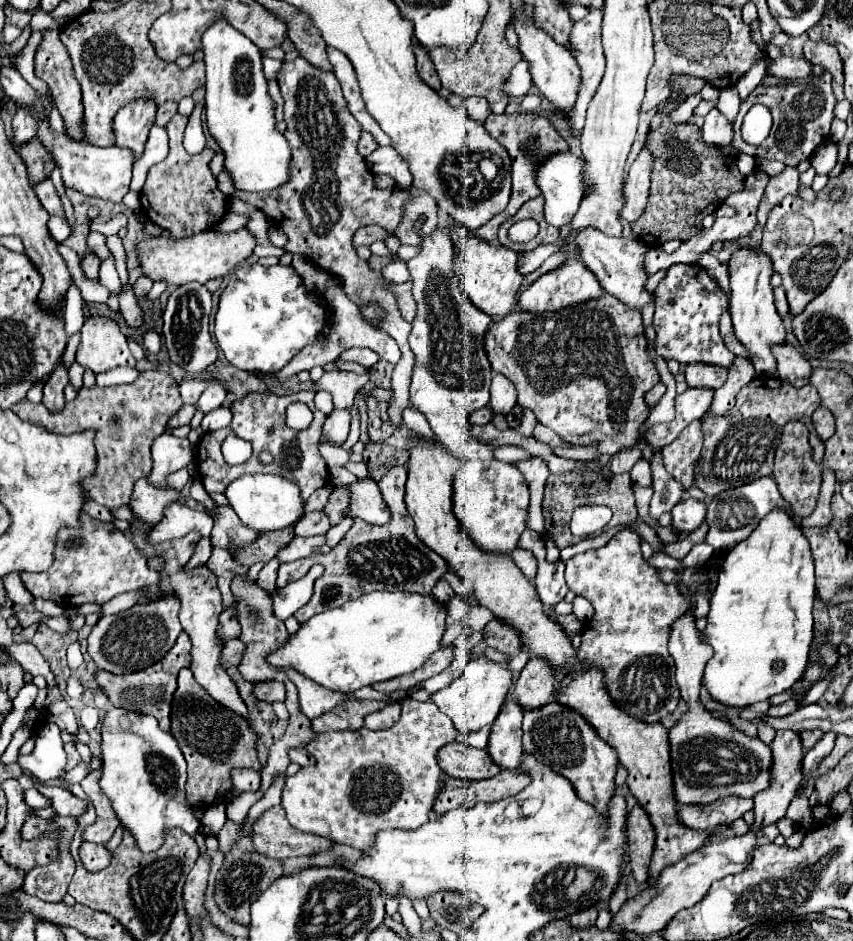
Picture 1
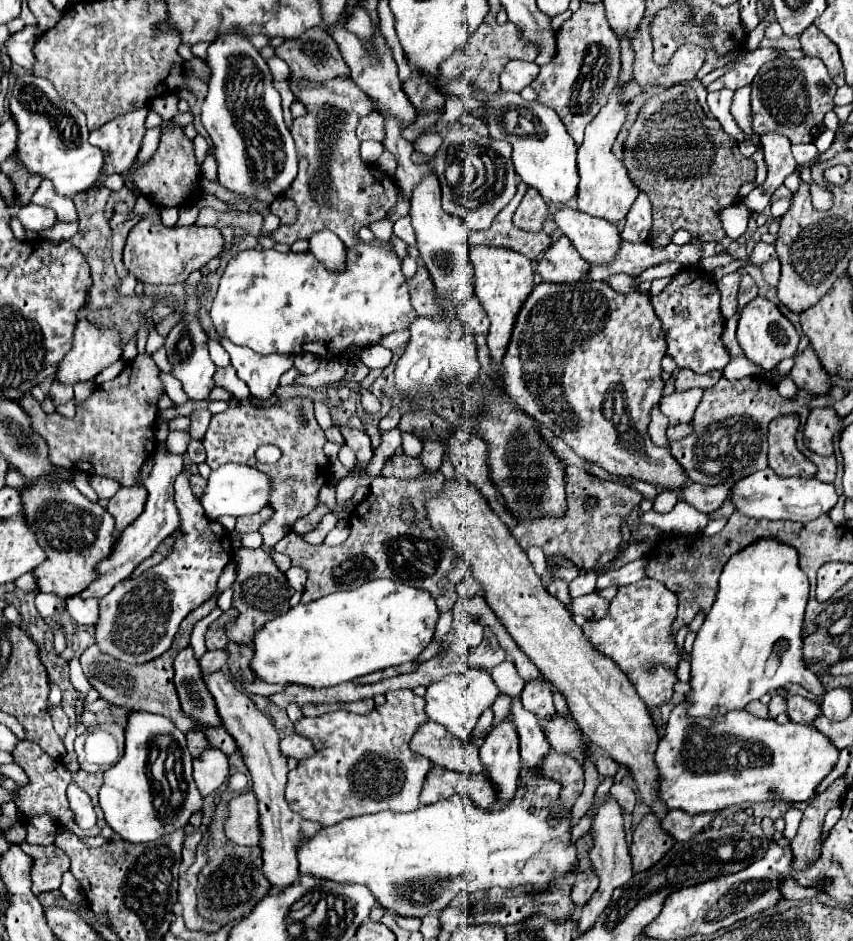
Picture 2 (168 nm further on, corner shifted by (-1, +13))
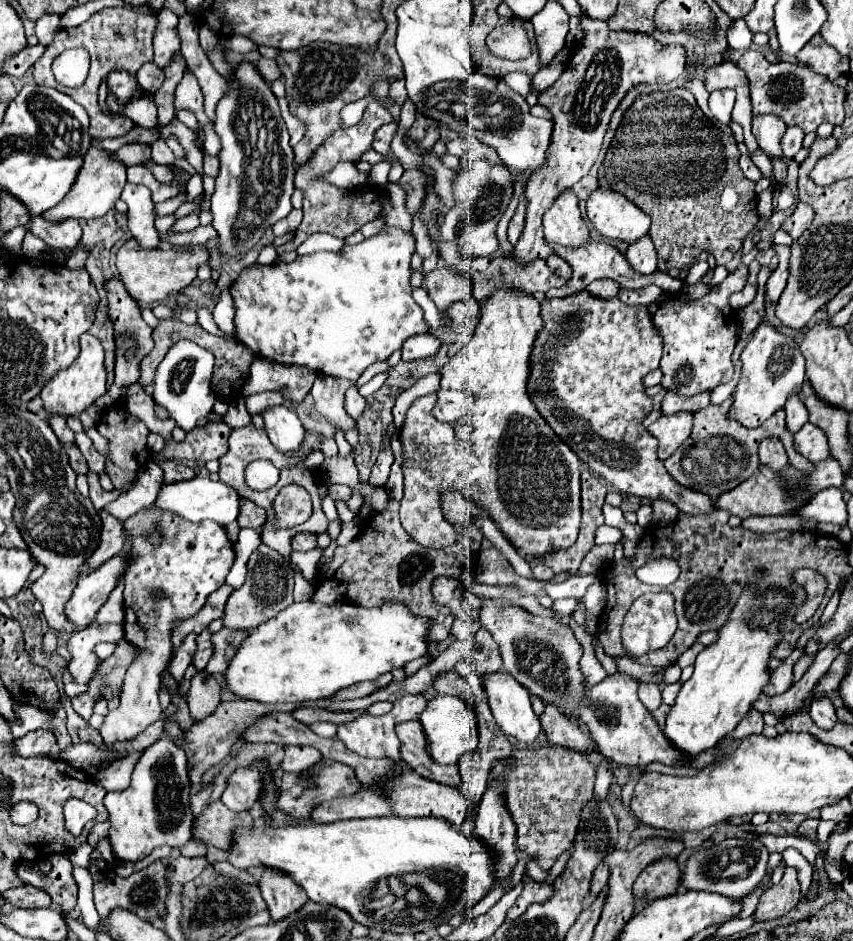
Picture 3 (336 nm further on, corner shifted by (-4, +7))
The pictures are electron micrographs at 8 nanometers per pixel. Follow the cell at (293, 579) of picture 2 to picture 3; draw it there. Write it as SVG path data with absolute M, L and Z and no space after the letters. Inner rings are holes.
M315 548L307 552L293 551L289 556L289 559L296 567L300 567L305 579L310 583L313 583L317 576L316 564L322 556L322 553L323 549L319 548Z

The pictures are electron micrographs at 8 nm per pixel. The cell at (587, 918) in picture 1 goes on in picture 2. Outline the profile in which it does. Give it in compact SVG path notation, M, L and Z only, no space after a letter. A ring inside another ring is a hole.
M582 871L576 875L576 883L572 887L572 901L578 907L584 907L592 893L598 889L598 877L592 871Z

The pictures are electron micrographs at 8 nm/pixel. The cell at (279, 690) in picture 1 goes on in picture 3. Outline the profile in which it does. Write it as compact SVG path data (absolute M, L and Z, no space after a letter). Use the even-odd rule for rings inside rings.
M225 625L221 627L219 633L211 635L211 643L213 643L213 657L207 663L205 671L207 673L223 673L227 669L229 659L233 657L233 653L237 651L237 647L241 645L241 641L249 635L249 631L237 631L237 629L227 629Z

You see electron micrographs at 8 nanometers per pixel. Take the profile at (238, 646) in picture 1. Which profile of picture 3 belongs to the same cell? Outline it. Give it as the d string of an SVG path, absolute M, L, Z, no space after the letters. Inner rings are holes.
M199 671L193 675L191 689L187 695L187 705L189 705L189 713L191 713L191 717L195 717L195 721L203 721L217 709L219 691L221 691L219 683L209 673Z

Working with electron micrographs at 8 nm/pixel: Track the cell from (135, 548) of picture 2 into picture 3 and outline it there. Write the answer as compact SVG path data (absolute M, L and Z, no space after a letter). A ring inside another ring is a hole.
M123 553L79 579L71 599L65 605L67 621L71 621L75 627L87 627L95 619L101 605L105 605L109 593L117 583L117 577L125 573L125 567L127 557Z

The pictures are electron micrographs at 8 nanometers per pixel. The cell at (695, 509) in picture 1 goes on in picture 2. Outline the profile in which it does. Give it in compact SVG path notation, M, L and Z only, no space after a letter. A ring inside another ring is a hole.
M690 483L684 485L680 489L680 497L682 501L690 503L692 507L696 507L702 513L712 513L716 511L730 493L730 485L714 485L714 487L706 487L706 485L698 485L698 483Z

